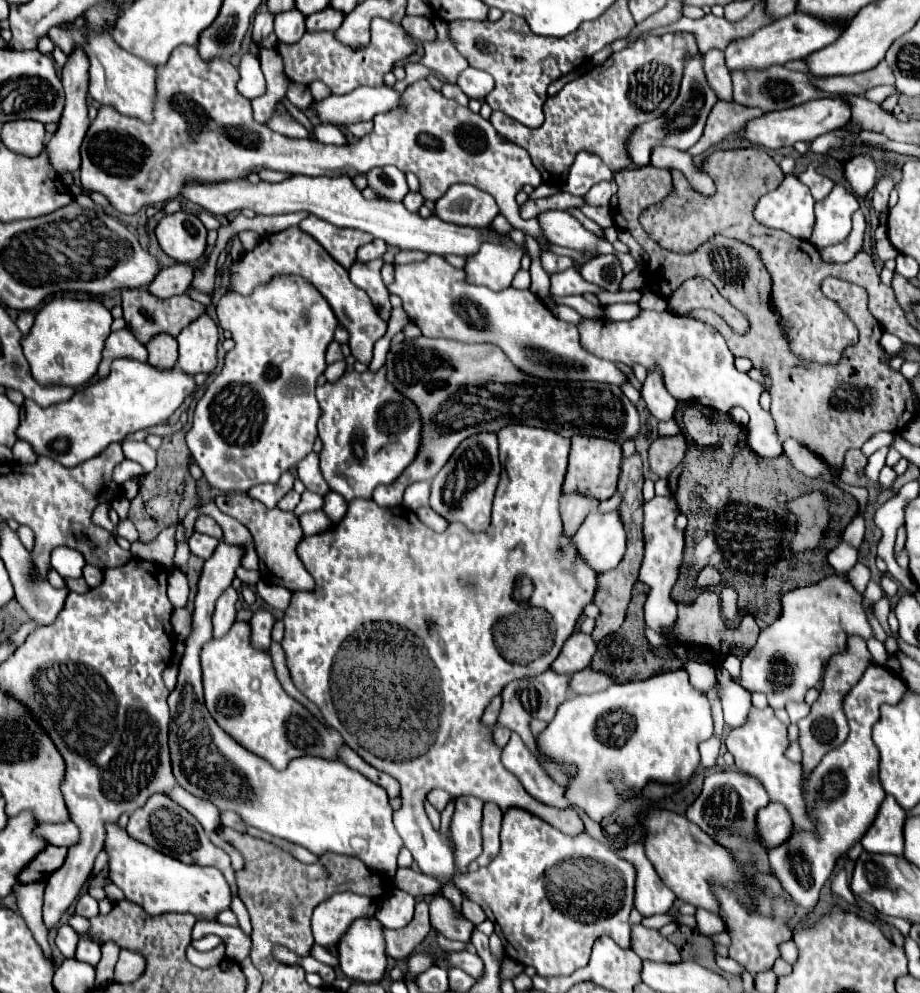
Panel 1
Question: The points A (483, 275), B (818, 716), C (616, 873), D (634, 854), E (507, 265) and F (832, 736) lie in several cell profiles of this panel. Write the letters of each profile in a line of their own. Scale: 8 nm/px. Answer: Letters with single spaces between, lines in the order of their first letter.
A E
B F
C
D

